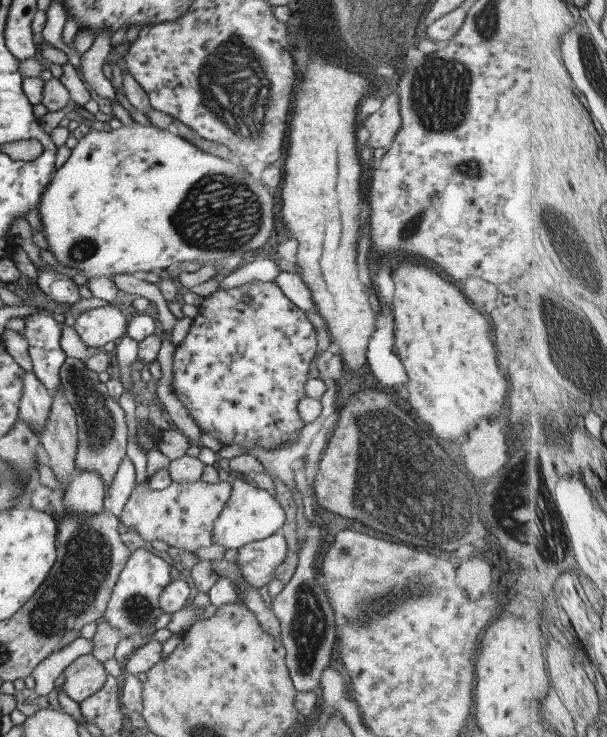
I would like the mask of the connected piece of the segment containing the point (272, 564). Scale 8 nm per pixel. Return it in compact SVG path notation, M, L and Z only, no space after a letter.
M281 532L244 544L236 550L236 560L244 583L255 590L275 577L275 570L285 560L285 538Z

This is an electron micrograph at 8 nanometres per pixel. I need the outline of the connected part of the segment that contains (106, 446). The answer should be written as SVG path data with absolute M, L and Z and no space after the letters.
M66 357L61 365L60 387L75 412L77 444L75 451L75 468L95 472L103 480L104 488L113 480L119 462L125 458L127 446L127 426L125 414L110 397L109 384L97 380L97 373L89 370L84 362L72 357Z

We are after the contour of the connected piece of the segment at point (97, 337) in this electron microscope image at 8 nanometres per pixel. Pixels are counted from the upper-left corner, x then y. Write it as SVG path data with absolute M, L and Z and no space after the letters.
M108 305L83 311L77 316L72 327L85 346L102 348L107 342L115 342L121 337L127 323L123 311Z

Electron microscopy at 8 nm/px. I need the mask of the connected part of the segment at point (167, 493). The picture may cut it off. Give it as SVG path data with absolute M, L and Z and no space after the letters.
M148 479L140 482L132 490L125 506L125 516L121 520L131 524L144 542L161 540L167 546L193 552L197 548L205 548L211 544L213 520L223 510L225 502L231 494L231 483L217 481L209 484L201 480L191 483L177 484L171 482L163 489L149 488Z

